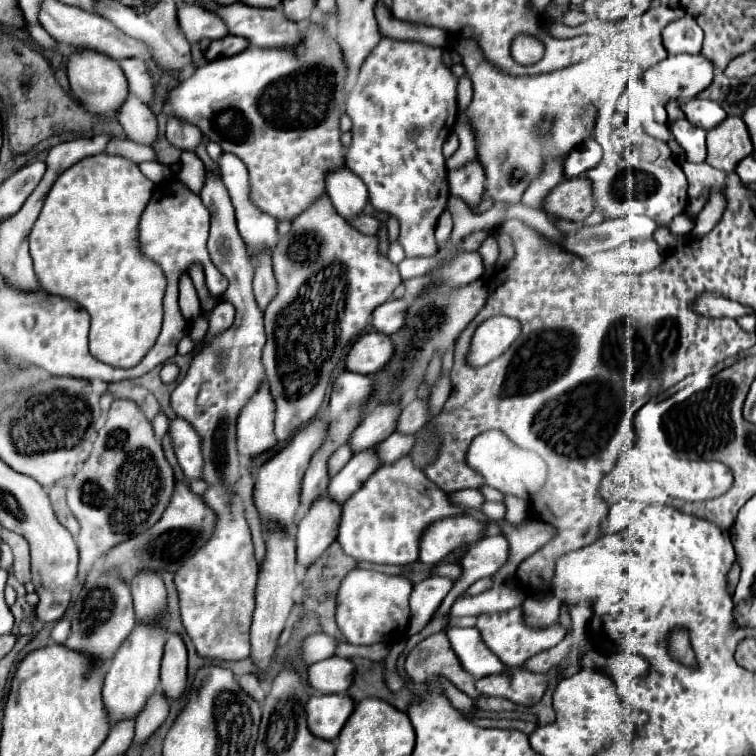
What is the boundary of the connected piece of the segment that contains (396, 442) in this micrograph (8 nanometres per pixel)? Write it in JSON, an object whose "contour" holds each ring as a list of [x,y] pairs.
{"contour":[[[393,432],[387,440],[383,440],[377,448],[377,458],[379,458],[379,466],[385,466],[389,462],[395,462],[399,458],[403,458],[411,446],[415,442],[415,436],[403,436]]]}

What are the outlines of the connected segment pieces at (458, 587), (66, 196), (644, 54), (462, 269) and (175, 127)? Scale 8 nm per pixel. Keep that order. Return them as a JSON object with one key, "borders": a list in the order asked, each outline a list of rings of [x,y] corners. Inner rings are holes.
{"borders":[[[[503,534],[487,536],[483,542],[475,544],[473,550],[467,552],[467,556],[463,556],[463,560],[461,560],[463,572],[461,572],[459,580],[455,582],[455,586],[451,588],[451,592],[441,602],[439,610],[435,612],[435,618],[449,614],[457,594],[463,594],[473,582],[477,582],[479,578],[485,578],[485,576],[493,576],[505,564],[507,552],[509,552],[509,544]]],[[[95,154],[95,156],[87,156],[83,160],[79,160],[77,164],[73,164],[71,168],[67,168],[57,180],[55,184],[51,186],[47,198],[45,198],[45,204],[43,204],[43,210],[29,234],[29,248],[31,248],[31,258],[33,258],[33,268],[35,268],[35,276],[39,280],[39,284],[43,286],[43,290],[47,290],[49,294],[61,294],[65,298],[71,298],[75,302],[79,302],[91,316],[91,324],[89,331],[89,351],[97,360],[105,362],[113,367],[119,368],[131,368],[137,365],[147,350],[151,350],[151,346],[155,344],[157,336],[159,336],[159,330],[161,330],[161,320],[163,320],[163,294],[165,294],[165,276],[161,272],[161,268],[149,260],[145,260],[141,254],[139,254],[139,244],[135,242],[137,240],[137,222],[139,222],[139,216],[143,212],[143,208],[147,206],[149,198],[153,194],[153,182],[147,180],[139,166],[127,158],[121,158],[121,156],[111,156],[111,154]]],[[[651,6],[651,10],[645,14],[619,22],[589,20],[577,28],[547,24],[547,32],[553,38],[595,34],[603,38],[603,48],[587,62],[539,76],[513,78],[503,74],[483,58],[483,52],[475,40],[457,40],[455,50],[461,54],[463,66],[473,82],[473,100],[465,110],[459,112],[459,120],[467,120],[475,132],[477,158],[487,174],[487,196],[491,196],[495,202],[519,202],[523,190],[527,190],[527,186],[539,176],[539,170],[543,170],[543,162],[547,162],[547,158],[563,158],[579,142],[587,140],[595,122],[601,118],[607,106],[611,108],[621,96],[627,82],[639,78],[647,68],[667,58],[661,32],[669,22],[683,16],[687,16],[687,12],[681,6]],[[539,118],[555,118],[547,138],[539,138],[539,134],[535,134]]],[[[465,252],[459,254],[455,260],[451,260],[449,266],[439,270],[439,280],[451,284],[451,286],[463,286],[469,282],[475,282],[483,278],[485,264],[479,252]]],[[[169,116],[169,122],[167,122],[167,140],[179,148],[179,150],[189,150],[189,152],[195,152],[197,146],[203,142],[203,134],[197,126],[191,126],[179,118],[173,118]]]]}

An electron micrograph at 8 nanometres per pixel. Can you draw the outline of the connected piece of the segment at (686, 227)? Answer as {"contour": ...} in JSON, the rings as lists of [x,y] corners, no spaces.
{"contour":[[[679,214],[667,228],[671,234],[683,234],[683,232],[689,232],[693,228],[693,224],[689,222],[689,218],[685,214]]]}

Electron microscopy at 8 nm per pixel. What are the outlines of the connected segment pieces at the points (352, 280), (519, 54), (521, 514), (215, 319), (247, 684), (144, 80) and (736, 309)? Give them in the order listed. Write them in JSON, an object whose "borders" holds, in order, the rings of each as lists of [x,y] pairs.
{"borders":[[[[327,194],[319,196],[309,210],[303,210],[303,214],[291,222],[291,230],[279,238],[273,250],[273,270],[277,294],[265,308],[267,342],[263,348],[263,366],[271,396],[277,404],[275,436],[289,440],[301,424],[317,414],[325,392],[331,388],[331,372],[345,360],[357,334],[367,328],[373,310],[391,298],[391,292],[401,284],[401,276],[397,266],[379,254],[379,238],[365,236],[351,228],[331,206]]],[[[517,36],[511,54],[519,64],[535,64],[543,56],[543,44],[533,36]]],[[[505,494],[505,506],[509,508],[509,522],[511,524],[519,524],[525,520],[525,516],[527,516],[527,502],[525,500]]],[[[227,300],[219,302],[219,304],[211,310],[211,318],[209,318],[209,332],[207,332],[205,340],[203,340],[203,344],[205,344],[207,340],[211,340],[213,336],[217,336],[217,332],[225,332],[225,330],[231,326],[231,322],[234,322],[234,318],[235,306],[233,306],[231,302],[227,302]]],[[[243,674],[239,678],[239,684],[243,686],[243,690],[247,694],[253,694],[253,698],[257,698],[257,702],[263,702],[265,700],[265,690],[261,686],[261,680],[257,674]]],[[[136,58],[125,60],[125,68],[122,70],[127,78],[129,90],[149,104],[155,96],[155,84],[147,68]]],[[[701,294],[701,298],[695,298],[695,304],[691,308],[703,318],[737,318],[753,312],[751,308],[739,302],[723,298],[721,294]]]]}

